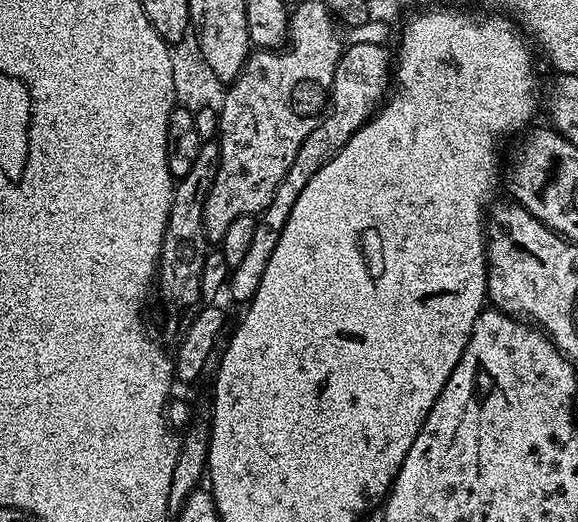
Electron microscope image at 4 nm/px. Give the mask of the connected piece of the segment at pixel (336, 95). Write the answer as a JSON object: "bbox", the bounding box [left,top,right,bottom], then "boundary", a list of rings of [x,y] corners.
{"bbox":[226,44,394,305],"boundary":[[[347,44],[341,50],[338,69],[334,69],[332,85],[328,88],[328,106],[320,116],[314,133],[302,141],[298,157],[294,157],[290,169],[286,169],[286,177],[282,177],[270,205],[266,205],[266,209],[260,212],[246,257],[242,257],[238,266],[231,268],[226,291],[240,305],[247,304],[254,293],[258,293],[258,285],[266,273],[266,264],[278,245],[278,237],[282,237],[282,229],[286,229],[286,221],[290,221],[290,209],[294,209],[294,201],[298,201],[302,189],[306,189],[306,184],[310,182],[310,177],[314,177],[322,165],[334,158],[346,145],[346,141],[350,141],[354,132],[364,126],[385,102],[390,87],[390,72],[394,67],[394,59],[388,49],[385,44]]]}

